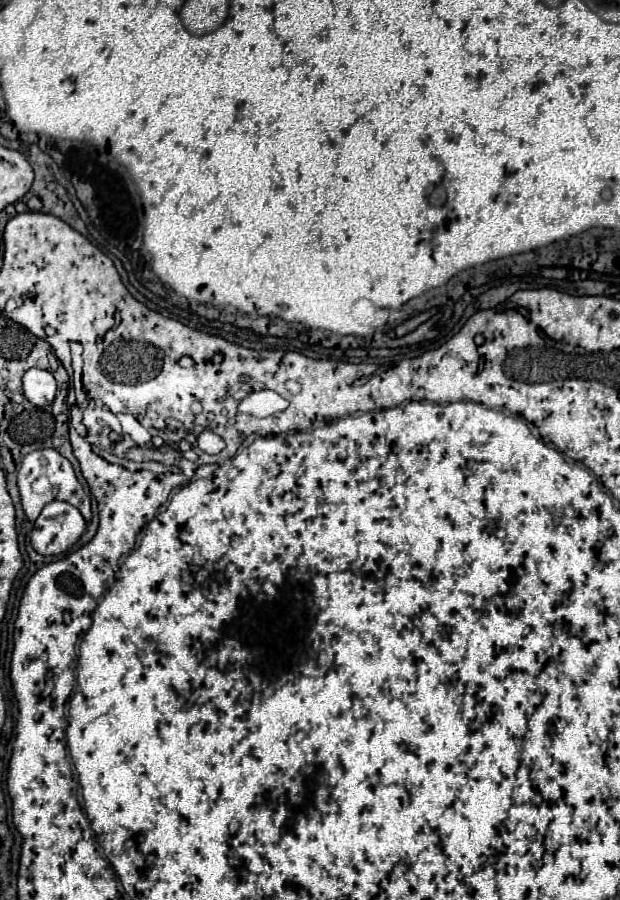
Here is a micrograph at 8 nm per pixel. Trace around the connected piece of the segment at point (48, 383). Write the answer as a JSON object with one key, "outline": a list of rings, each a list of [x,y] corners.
{"outline":[[[42,368],[26,370],[22,384],[24,384],[24,396],[34,406],[44,408],[44,406],[52,404],[52,400],[56,396],[56,380],[48,370],[42,370]]]}

